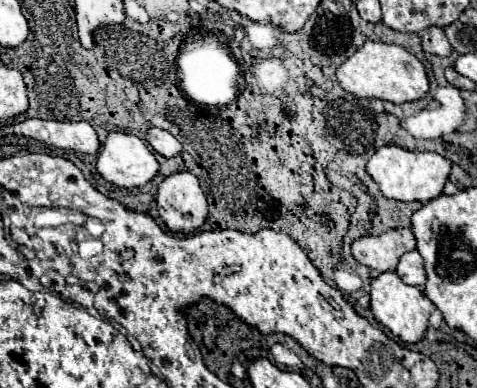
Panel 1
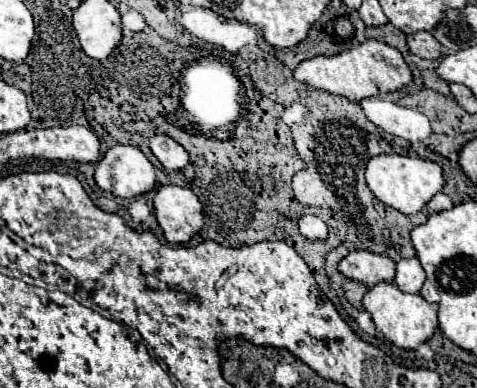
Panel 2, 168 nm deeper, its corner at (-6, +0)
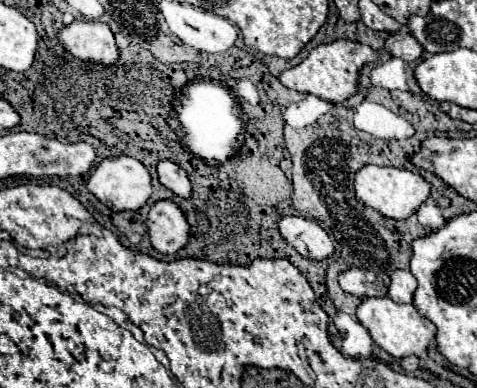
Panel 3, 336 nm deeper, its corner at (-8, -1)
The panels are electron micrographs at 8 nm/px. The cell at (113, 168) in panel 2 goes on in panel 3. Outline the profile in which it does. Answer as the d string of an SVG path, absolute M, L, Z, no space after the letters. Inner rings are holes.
M116 156L116 158L104 158L94 172L90 174L86 188L90 194L94 194L104 206L108 206L112 212L124 212L124 210L140 210L150 194L152 194L152 184L150 184L150 174L142 162L130 156Z

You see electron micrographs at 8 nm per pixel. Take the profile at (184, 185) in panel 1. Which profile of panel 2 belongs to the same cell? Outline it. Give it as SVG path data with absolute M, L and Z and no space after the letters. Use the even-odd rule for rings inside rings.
M162 185L154 197L154 213L170 243L186 243L204 227L202 203L188 187Z

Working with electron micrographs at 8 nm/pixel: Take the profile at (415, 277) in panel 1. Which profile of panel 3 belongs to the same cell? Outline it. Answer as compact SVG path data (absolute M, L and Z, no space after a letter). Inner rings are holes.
M396 270L388 286L388 298L400 304L410 304L416 290L416 278L410 270Z

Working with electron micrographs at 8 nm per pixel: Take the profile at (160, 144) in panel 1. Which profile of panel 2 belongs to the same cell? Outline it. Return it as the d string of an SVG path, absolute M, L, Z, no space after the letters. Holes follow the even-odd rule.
M154 135L150 139L150 149L166 169L178 171L188 165L186 149L168 135Z

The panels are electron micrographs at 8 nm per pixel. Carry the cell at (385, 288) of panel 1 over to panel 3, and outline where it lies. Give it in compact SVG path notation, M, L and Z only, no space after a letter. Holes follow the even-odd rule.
M388 296L384 298L366 298L358 306L356 312L360 324L368 330L372 340L392 354L394 358L404 358L404 356L420 356L426 352L430 340L436 336L436 326L428 322L428 318L420 316L414 304L398 304L392 302Z

